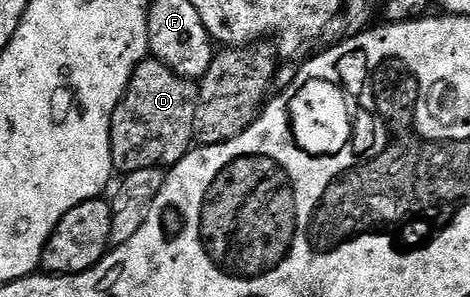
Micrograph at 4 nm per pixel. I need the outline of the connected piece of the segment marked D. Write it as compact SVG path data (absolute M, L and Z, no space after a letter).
M144 59L136 65L123 99L111 116L111 164L126 175L146 168L163 169L176 165L192 148L195 136L195 112L201 100L201 89L194 80L179 76L156 59Z

